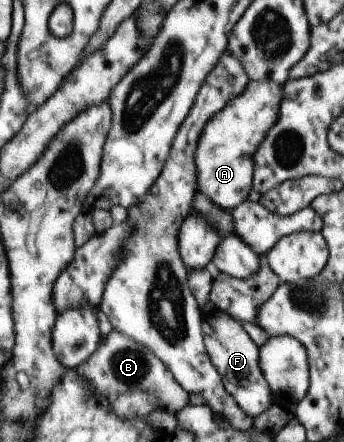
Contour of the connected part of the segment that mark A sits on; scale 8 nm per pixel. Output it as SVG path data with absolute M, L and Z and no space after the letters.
M248 81L246 88L224 108L212 114L194 148L196 190L216 206L231 211L242 204L251 190L252 156L264 134L276 122L281 86L272 82Z

